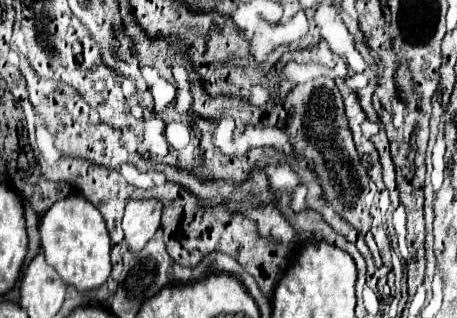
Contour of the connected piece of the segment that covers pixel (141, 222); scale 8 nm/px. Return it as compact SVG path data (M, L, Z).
M134 200L126 204L122 228L124 242L130 252L140 252L146 242L156 234L162 216L162 202L158 200Z

